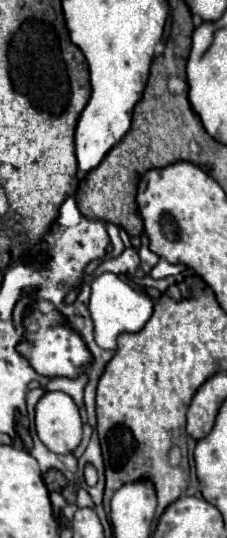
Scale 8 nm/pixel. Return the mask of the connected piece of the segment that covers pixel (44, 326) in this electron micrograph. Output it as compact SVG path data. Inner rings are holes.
M31 300L29 312L23 318L23 340L17 344L17 352L29 360L37 374L47 378L77 378L87 370L87 366L91 366L93 360L85 340L73 330L67 318L57 310L43 314L37 308L37 300Z

